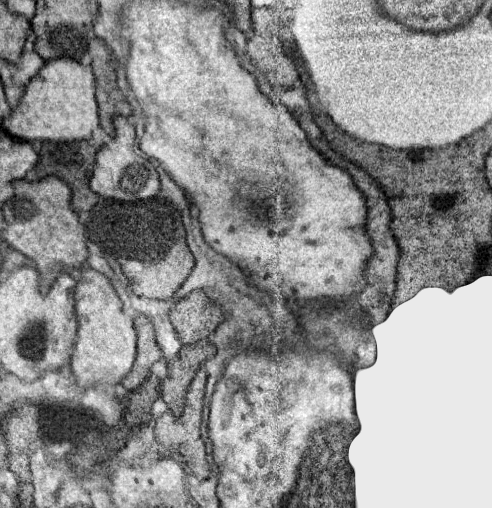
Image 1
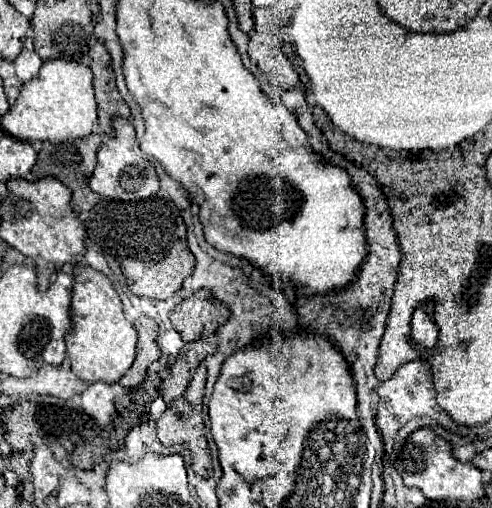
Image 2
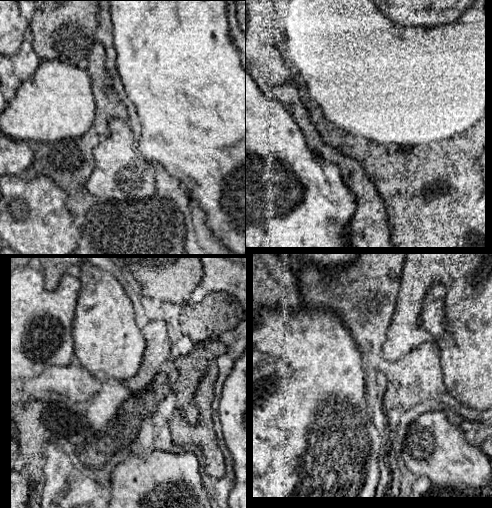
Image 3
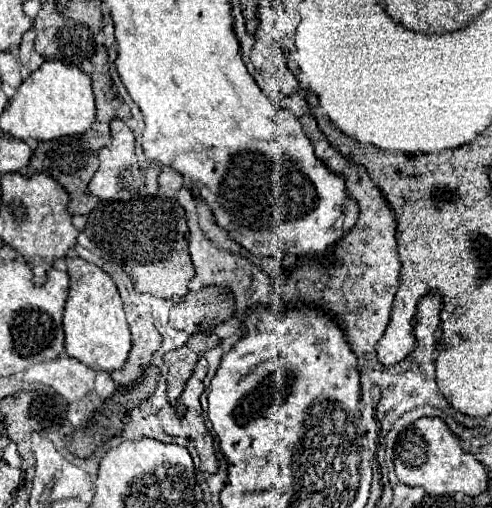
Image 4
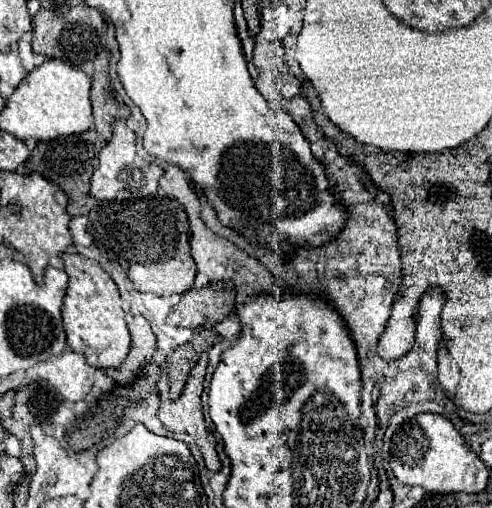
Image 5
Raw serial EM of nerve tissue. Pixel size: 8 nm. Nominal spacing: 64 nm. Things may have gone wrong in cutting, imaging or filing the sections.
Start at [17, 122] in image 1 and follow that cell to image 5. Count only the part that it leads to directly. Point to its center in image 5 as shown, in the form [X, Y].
[54, 101]

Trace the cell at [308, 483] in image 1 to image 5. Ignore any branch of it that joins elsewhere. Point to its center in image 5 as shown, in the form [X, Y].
[286, 399]

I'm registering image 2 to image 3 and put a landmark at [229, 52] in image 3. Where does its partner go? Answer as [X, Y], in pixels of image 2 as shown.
[231, 51]

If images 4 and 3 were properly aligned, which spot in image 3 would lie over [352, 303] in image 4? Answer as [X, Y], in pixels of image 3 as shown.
[359, 292]

